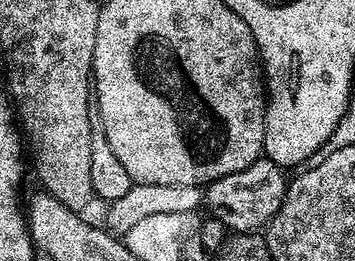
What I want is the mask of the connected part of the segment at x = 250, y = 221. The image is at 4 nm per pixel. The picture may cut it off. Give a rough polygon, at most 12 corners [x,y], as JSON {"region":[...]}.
{"region":[[261,159],[211,182],[206,209],[251,233],[282,207],[285,170]]}

